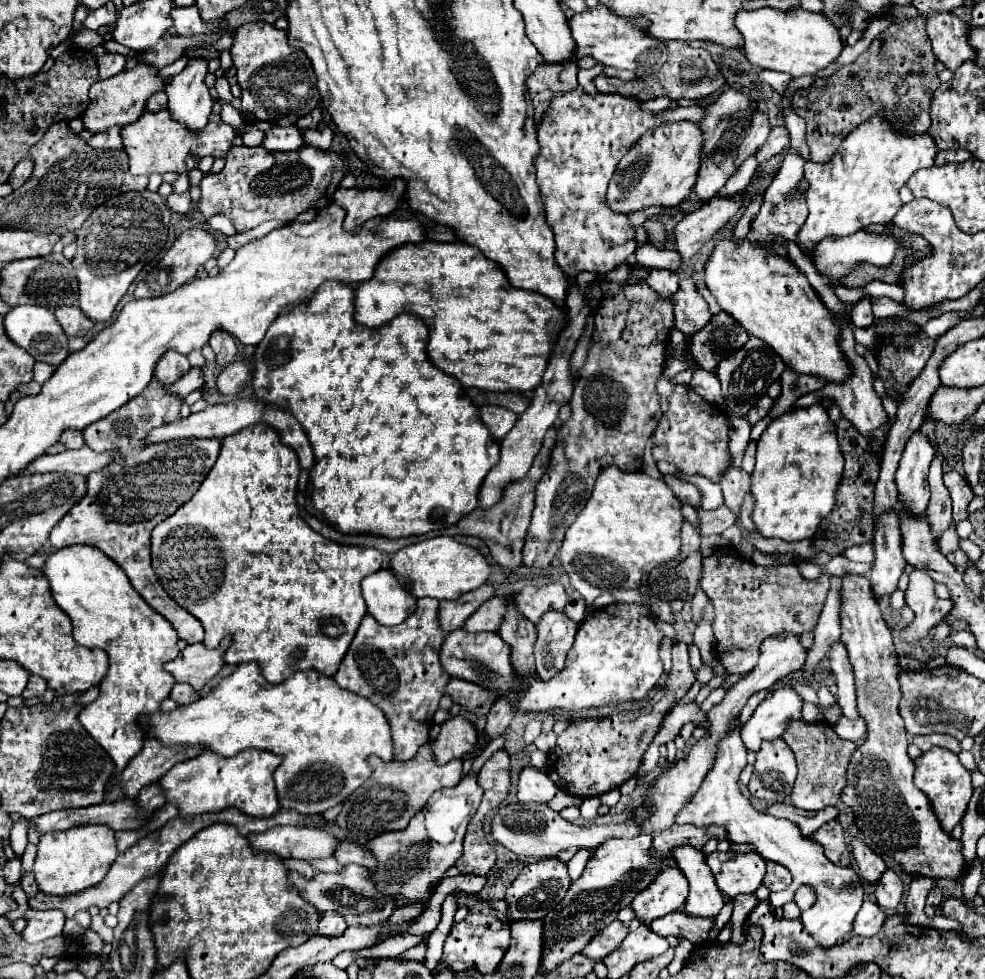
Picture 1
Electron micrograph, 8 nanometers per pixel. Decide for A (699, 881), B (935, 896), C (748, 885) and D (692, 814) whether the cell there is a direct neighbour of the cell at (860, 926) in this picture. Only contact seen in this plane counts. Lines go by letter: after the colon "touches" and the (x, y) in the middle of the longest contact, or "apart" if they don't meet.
A: apart
B: apart
C: apart
D: touches (855, 917)

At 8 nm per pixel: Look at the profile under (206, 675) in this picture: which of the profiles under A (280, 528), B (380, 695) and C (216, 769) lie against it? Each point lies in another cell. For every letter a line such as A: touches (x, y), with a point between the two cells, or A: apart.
A: touches (218, 645)
B: apart
C: apart

